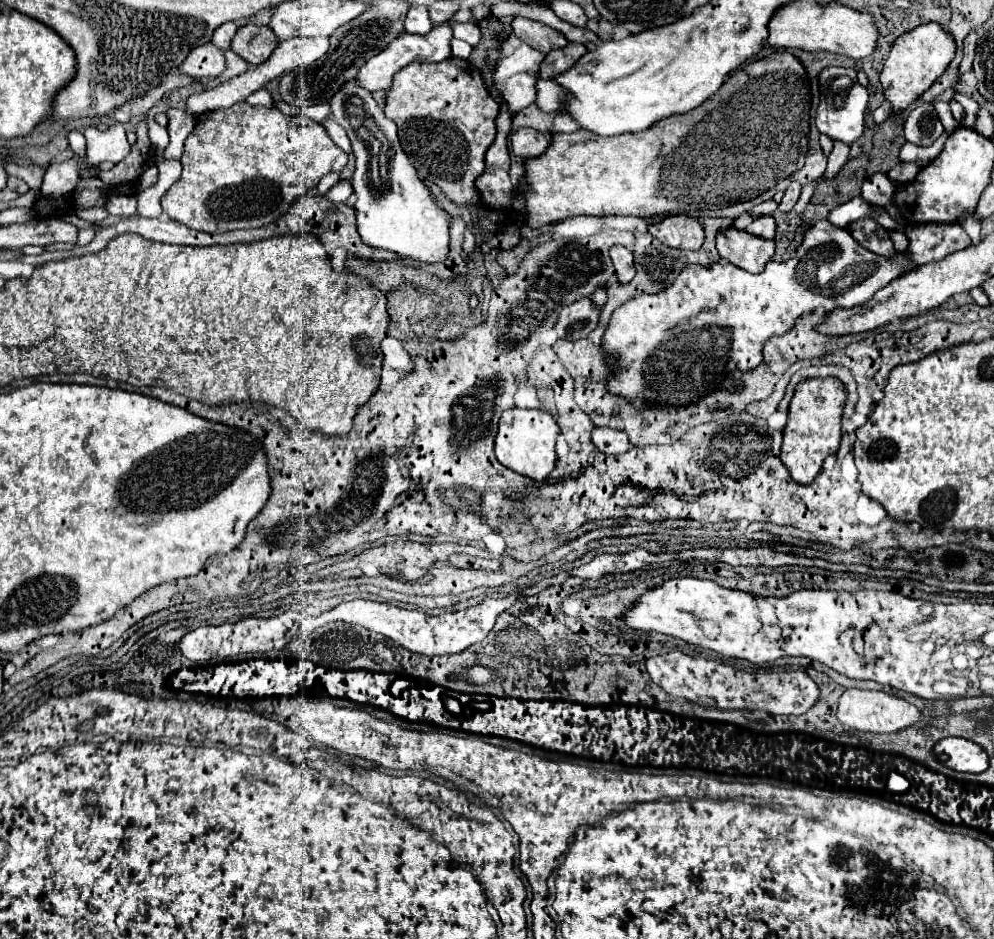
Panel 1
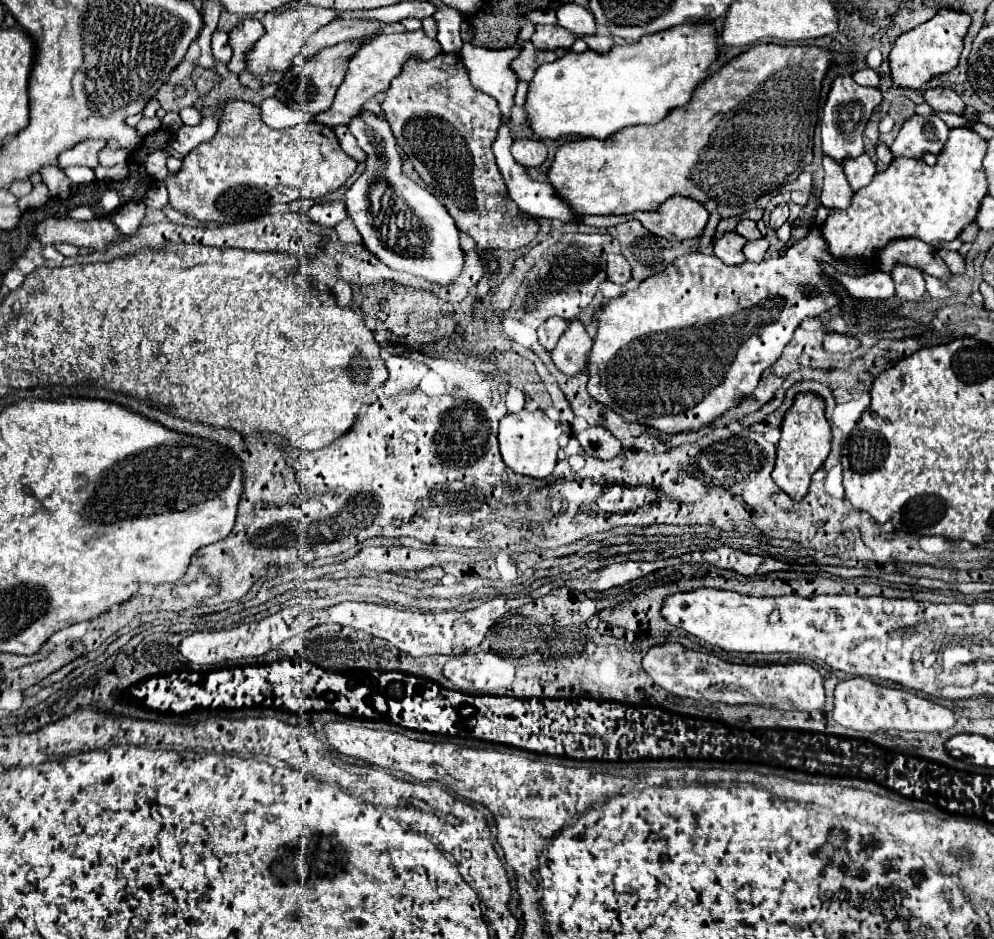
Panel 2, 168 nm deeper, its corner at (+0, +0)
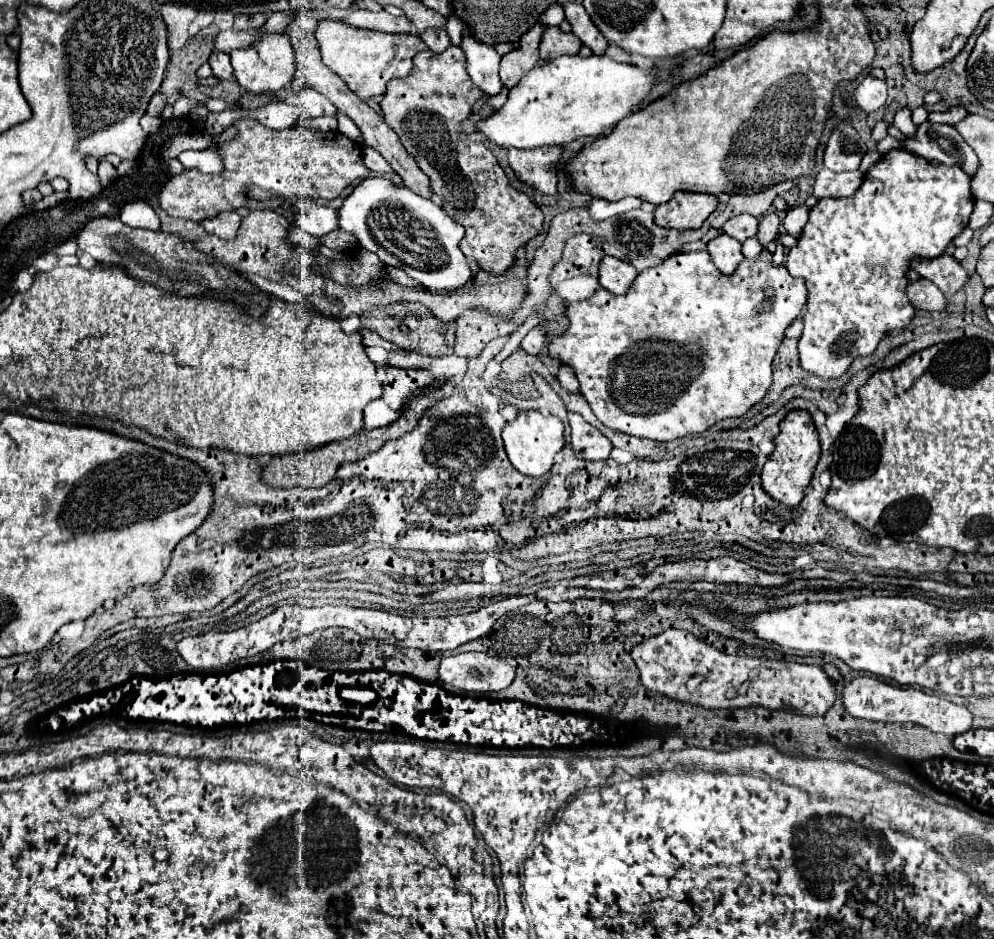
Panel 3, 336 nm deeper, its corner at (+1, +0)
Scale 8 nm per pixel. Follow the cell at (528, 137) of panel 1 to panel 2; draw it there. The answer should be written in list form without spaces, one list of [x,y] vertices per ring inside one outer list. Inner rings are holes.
[[[515,139],[511,153],[523,167],[537,167],[547,159],[547,147],[537,139]]]

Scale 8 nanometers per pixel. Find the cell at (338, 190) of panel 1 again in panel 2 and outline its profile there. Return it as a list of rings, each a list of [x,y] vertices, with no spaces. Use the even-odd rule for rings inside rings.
[[[337,199],[337,201],[319,203],[317,207],[303,211],[303,215],[315,223],[325,225],[325,227],[335,227],[339,221],[343,221],[347,217],[347,209],[345,209],[345,203]]]

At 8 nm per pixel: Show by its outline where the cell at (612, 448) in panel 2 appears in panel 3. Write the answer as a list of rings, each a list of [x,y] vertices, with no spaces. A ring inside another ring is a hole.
[[[568,413],[568,423],[572,427],[572,449],[578,459],[584,461],[604,461],[612,451],[612,443],[598,429],[586,423],[578,413]]]

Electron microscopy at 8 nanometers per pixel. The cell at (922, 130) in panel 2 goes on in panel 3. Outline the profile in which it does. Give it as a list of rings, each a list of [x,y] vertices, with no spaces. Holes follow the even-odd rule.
[[[928,123],[918,125],[914,137],[908,137],[904,149],[916,153],[928,161],[940,161],[944,165],[960,165],[974,175],[978,171],[978,157],[968,143],[962,141],[960,133],[952,125]]]

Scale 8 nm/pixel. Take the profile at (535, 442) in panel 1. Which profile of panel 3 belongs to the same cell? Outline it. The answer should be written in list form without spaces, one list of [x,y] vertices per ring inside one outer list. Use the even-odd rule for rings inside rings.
[[[522,411],[512,423],[504,427],[502,439],[504,439],[504,447],[512,465],[528,477],[546,475],[554,463],[554,455],[566,443],[562,421],[558,417],[544,417],[540,411]]]

